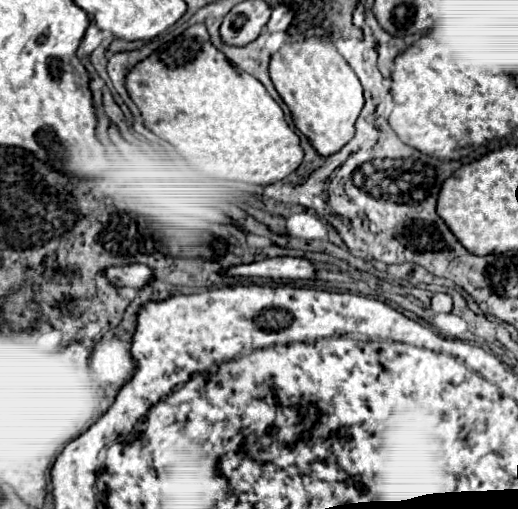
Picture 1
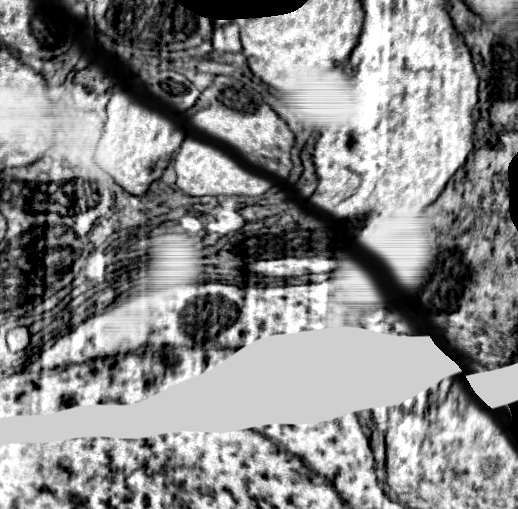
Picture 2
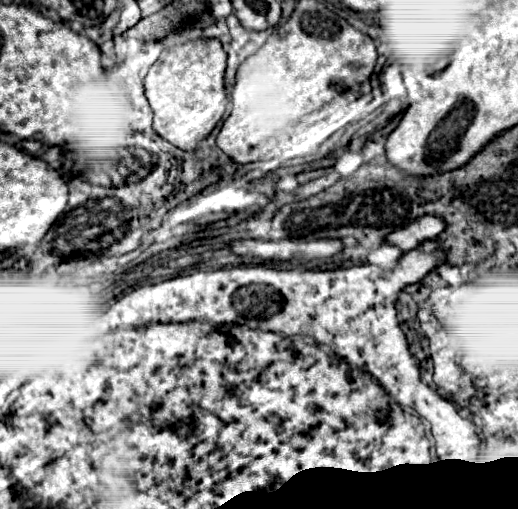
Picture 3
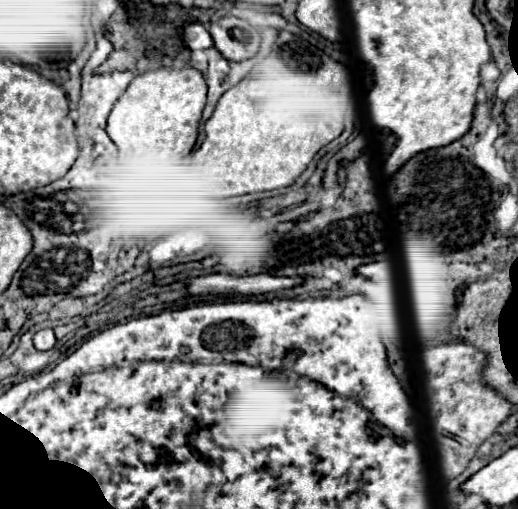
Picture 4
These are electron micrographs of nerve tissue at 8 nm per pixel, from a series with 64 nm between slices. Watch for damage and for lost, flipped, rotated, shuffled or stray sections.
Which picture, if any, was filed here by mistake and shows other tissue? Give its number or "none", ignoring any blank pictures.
none

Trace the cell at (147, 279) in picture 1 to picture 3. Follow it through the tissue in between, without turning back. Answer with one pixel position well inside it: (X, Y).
(414, 234)

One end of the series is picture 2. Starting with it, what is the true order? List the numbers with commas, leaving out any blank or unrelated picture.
2, 3, 4, 1

